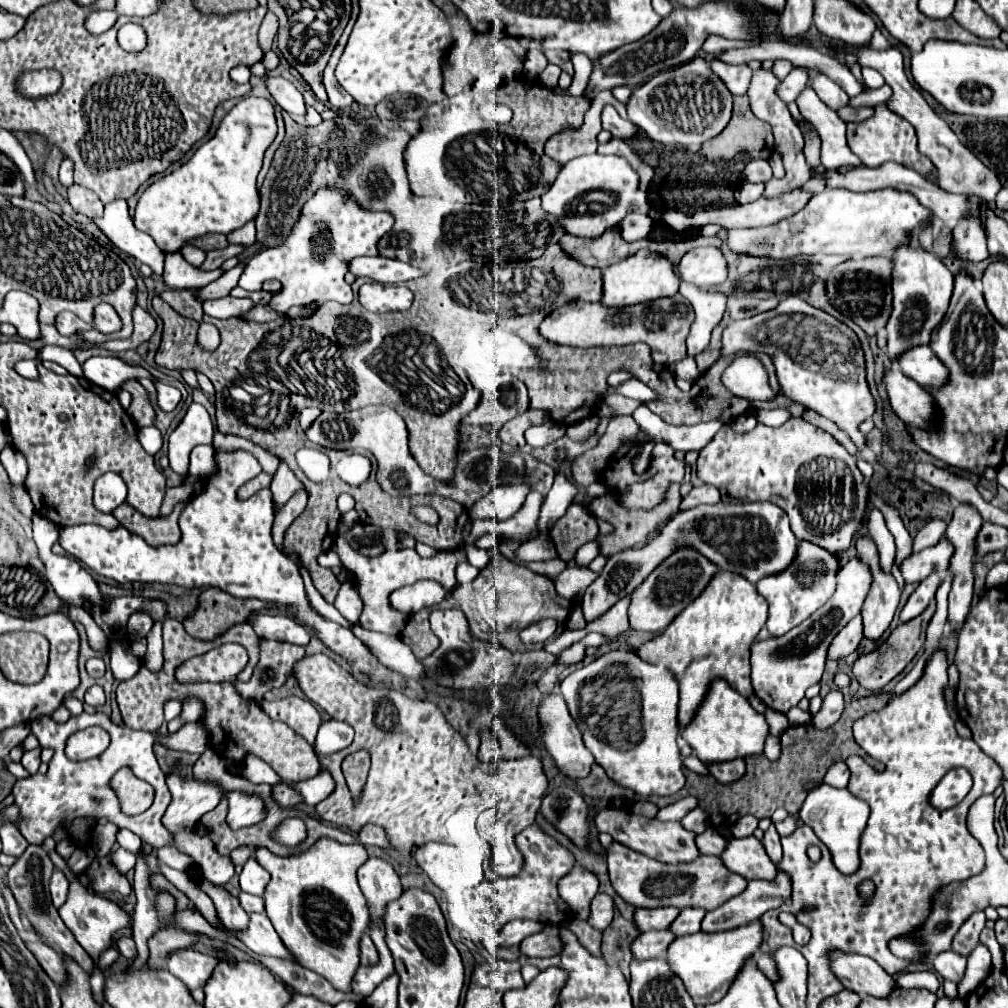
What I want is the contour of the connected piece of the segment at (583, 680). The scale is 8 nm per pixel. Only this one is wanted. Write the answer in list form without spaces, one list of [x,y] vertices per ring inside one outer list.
[[[613,650],[601,654],[591,664],[577,668],[561,682],[561,694],[569,706],[573,720],[577,722],[585,746],[595,756],[597,764],[605,768],[607,776],[619,786],[633,790],[639,796],[671,796],[679,792],[685,784],[681,754],[677,748],[677,702],[679,702],[679,684],[671,672],[659,664],[643,662],[639,656],[627,654],[623,650]]]

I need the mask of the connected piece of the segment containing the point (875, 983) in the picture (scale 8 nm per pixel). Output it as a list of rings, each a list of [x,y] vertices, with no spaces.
[[[835,952],[831,960],[833,972],[841,984],[859,996],[867,994],[875,998],[887,998],[895,990],[895,980],[867,956],[843,956],[843,952]]]

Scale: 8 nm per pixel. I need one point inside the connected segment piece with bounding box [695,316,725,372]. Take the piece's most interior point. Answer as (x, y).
(706, 359)

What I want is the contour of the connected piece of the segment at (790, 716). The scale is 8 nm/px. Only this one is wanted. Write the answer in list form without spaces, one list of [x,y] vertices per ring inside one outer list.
[[[791,708],[787,714],[787,720],[789,720],[789,726],[797,726],[797,724],[811,724],[811,712],[805,712],[801,708]]]

